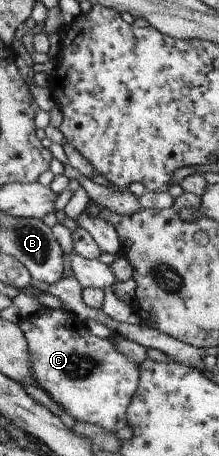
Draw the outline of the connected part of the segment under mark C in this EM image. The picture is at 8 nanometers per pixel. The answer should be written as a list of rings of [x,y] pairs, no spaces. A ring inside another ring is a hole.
[[[43,307],[41,312],[20,320],[26,334],[32,375],[53,402],[69,416],[115,433],[128,425],[126,412],[138,390],[141,371],[138,364],[117,352],[117,339],[101,340],[93,336],[85,322],[69,324],[69,311]]]

